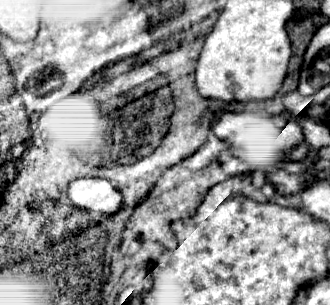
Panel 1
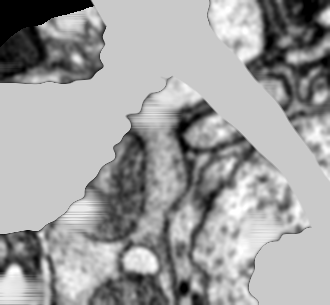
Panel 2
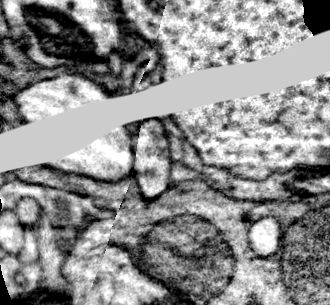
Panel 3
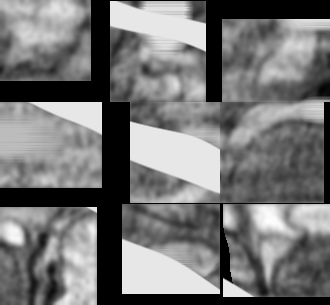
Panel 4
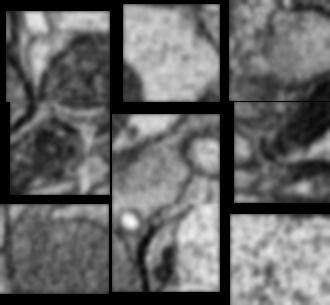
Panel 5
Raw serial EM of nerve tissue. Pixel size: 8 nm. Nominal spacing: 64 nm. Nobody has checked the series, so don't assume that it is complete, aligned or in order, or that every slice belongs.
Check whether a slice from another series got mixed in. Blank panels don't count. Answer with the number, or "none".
none

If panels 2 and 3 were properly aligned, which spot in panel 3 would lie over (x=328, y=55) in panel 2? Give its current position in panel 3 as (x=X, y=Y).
(x=120, y=14)

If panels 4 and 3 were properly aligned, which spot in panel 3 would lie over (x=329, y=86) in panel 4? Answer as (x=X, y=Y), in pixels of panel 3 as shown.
(x=75, y=59)

